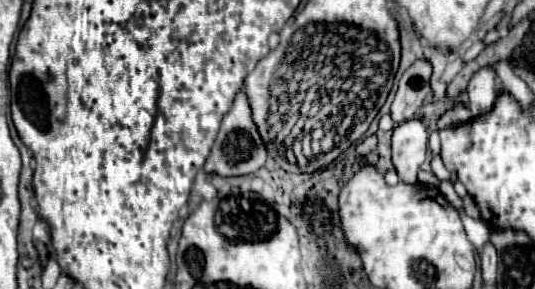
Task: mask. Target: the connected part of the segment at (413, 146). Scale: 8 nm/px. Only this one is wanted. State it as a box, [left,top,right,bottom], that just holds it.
[393,120,427,184]

